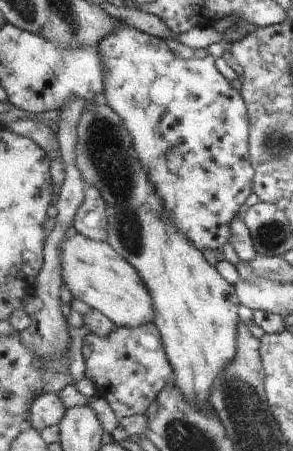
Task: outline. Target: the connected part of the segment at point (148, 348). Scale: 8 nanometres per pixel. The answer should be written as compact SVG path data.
M153 322L137 328L117 326L109 336L89 332L83 338L84 376L91 379L120 421L127 416L147 414L147 408L157 400L167 382L176 379L172 361L165 352L164 337Z

